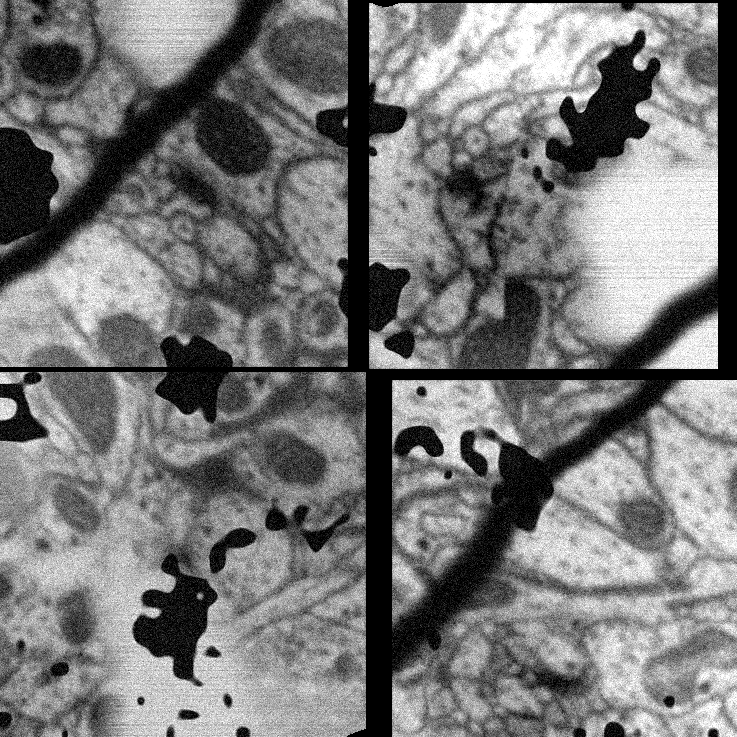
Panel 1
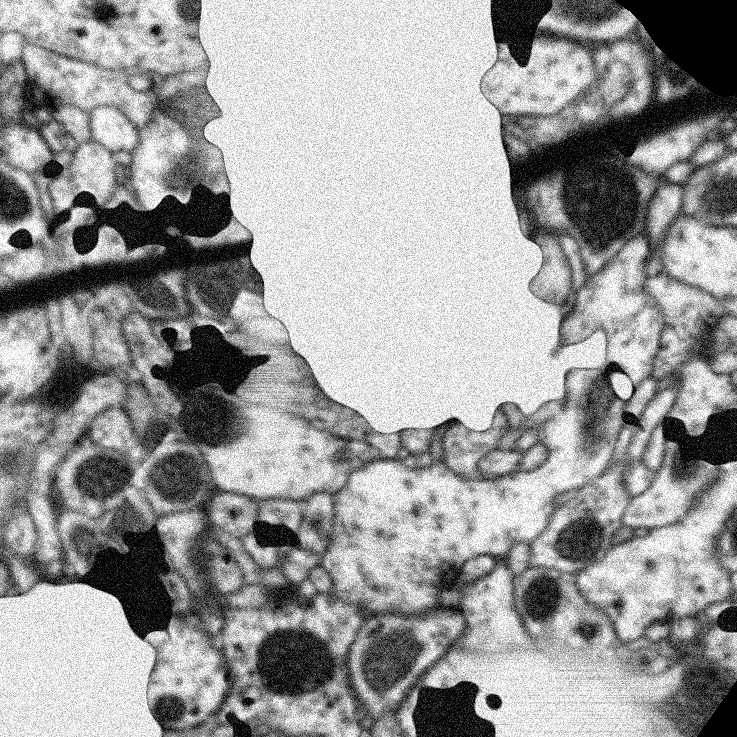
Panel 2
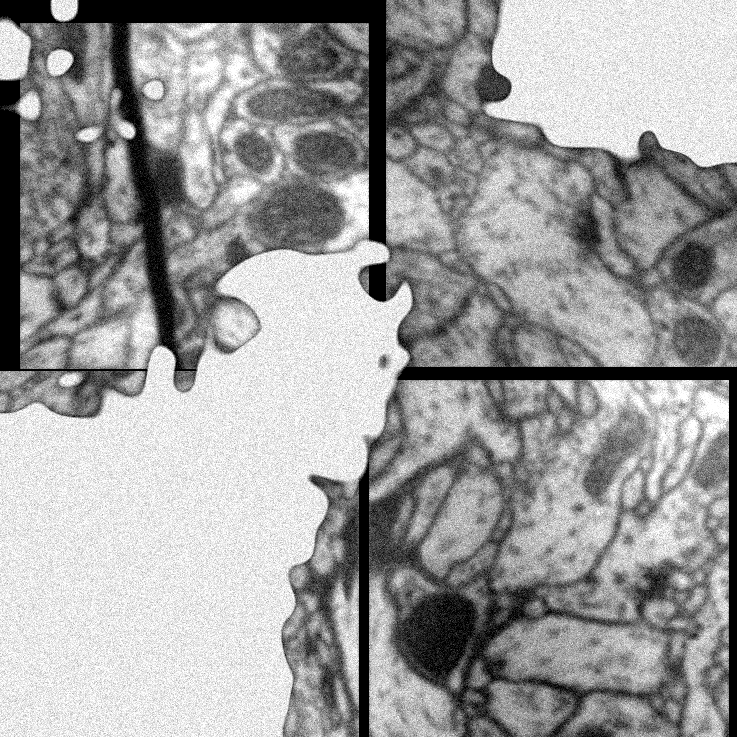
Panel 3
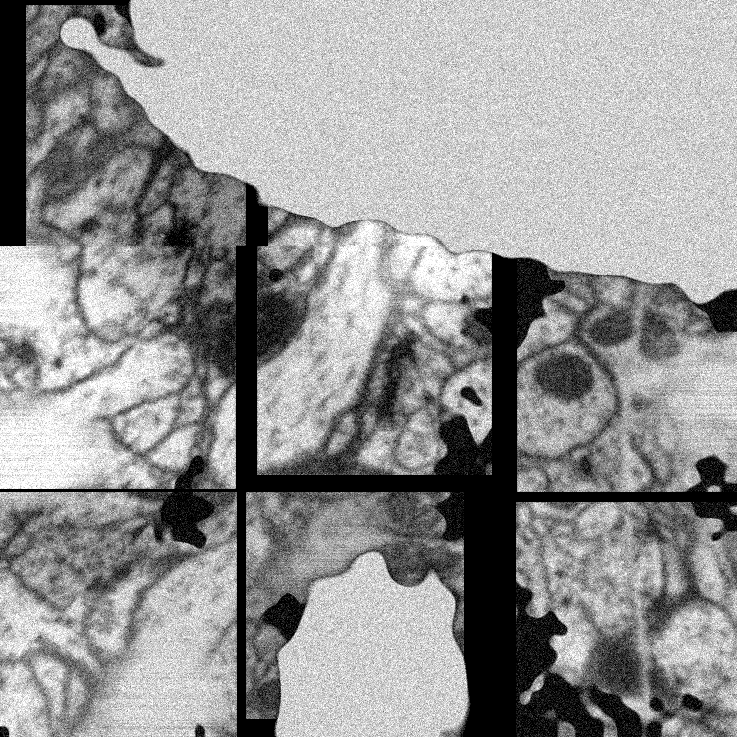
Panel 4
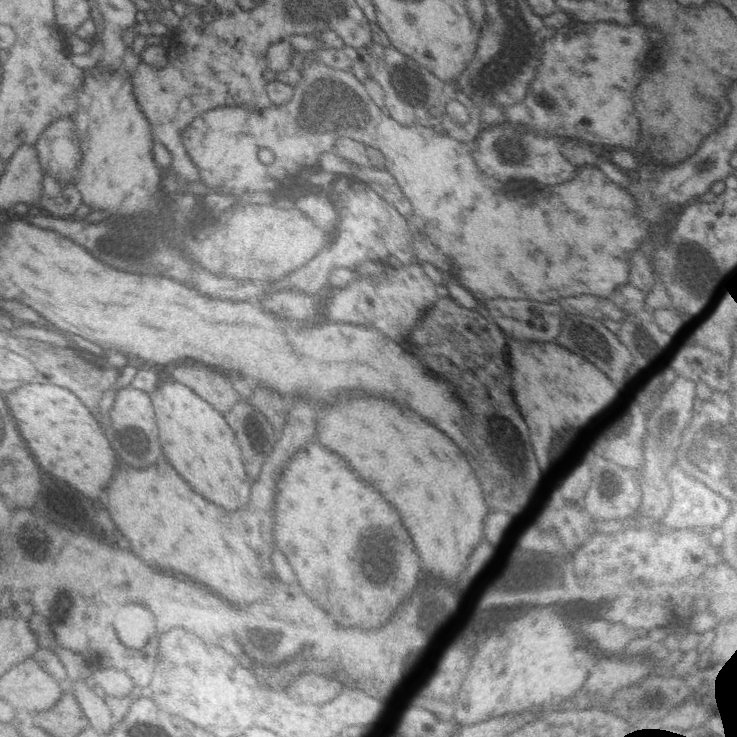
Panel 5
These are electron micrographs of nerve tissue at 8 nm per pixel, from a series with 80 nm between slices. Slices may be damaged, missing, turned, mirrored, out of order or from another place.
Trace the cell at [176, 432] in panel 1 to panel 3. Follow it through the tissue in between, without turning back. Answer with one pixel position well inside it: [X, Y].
[239, 192]

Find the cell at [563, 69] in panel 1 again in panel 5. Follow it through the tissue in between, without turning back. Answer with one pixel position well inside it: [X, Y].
[216, 59]

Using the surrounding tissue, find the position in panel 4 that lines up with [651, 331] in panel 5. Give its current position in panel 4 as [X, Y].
[261, 630]

